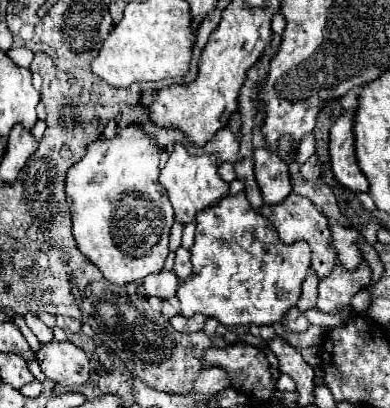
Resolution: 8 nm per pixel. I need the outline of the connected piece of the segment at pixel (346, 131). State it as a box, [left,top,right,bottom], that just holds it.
[331,110,369,192]

